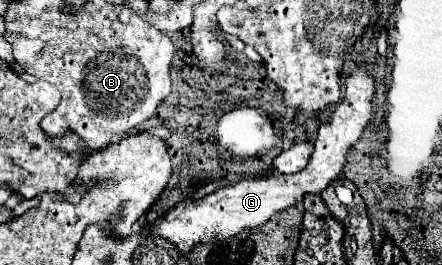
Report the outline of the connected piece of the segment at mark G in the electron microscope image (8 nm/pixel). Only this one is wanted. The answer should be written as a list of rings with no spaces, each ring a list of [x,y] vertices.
[[[365,61],[355,63],[353,73],[345,81],[345,97],[337,103],[327,123],[319,125],[315,151],[307,163],[307,167],[293,175],[273,173],[269,179],[241,181],[237,185],[223,187],[211,195],[205,195],[197,201],[189,201],[175,211],[169,211],[159,223],[149,223],[153,235],[169,237],[177,241],[179,247],[193,247],[201,241],[215,241],[225,237],[225,233],[239,233],[243,229],[251,229],[257,223],[265,223],[275,211],[281,211],[297,201],[303,201],[307,193],[319,195],[331,181],[335,181],[335,169],[343,169],[345,157],[351,147],[357,143],[357,137],[363,135],[365,127],[373,115],[373,97],[375,97],[375,77],[369,73],[369,65]]]

